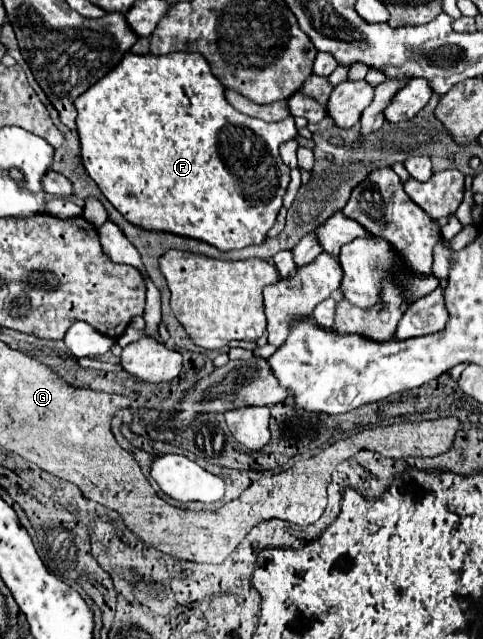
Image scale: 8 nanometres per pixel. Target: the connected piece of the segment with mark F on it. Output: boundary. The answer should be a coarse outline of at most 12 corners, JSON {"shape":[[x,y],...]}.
{"shape":[[127,53],[75,99],[131,225],[265,241],[297,135],[199,53]]}

